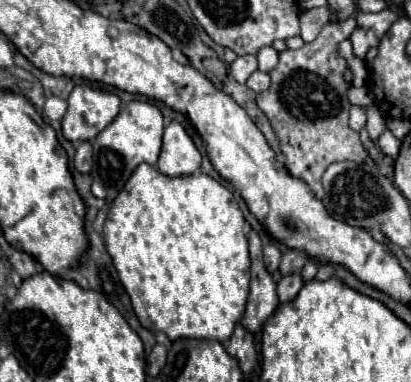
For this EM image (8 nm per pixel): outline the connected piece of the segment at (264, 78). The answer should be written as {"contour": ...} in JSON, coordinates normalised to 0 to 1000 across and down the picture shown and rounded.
{"contour":[[[618,186],[618,191],[603,202],[599,223],[603,223],[613,238],[637,243],[637,238],[647,238],[647,233],[657,228],[657,202],[652,202],[647,191],[637,191],[637,186]]]}

